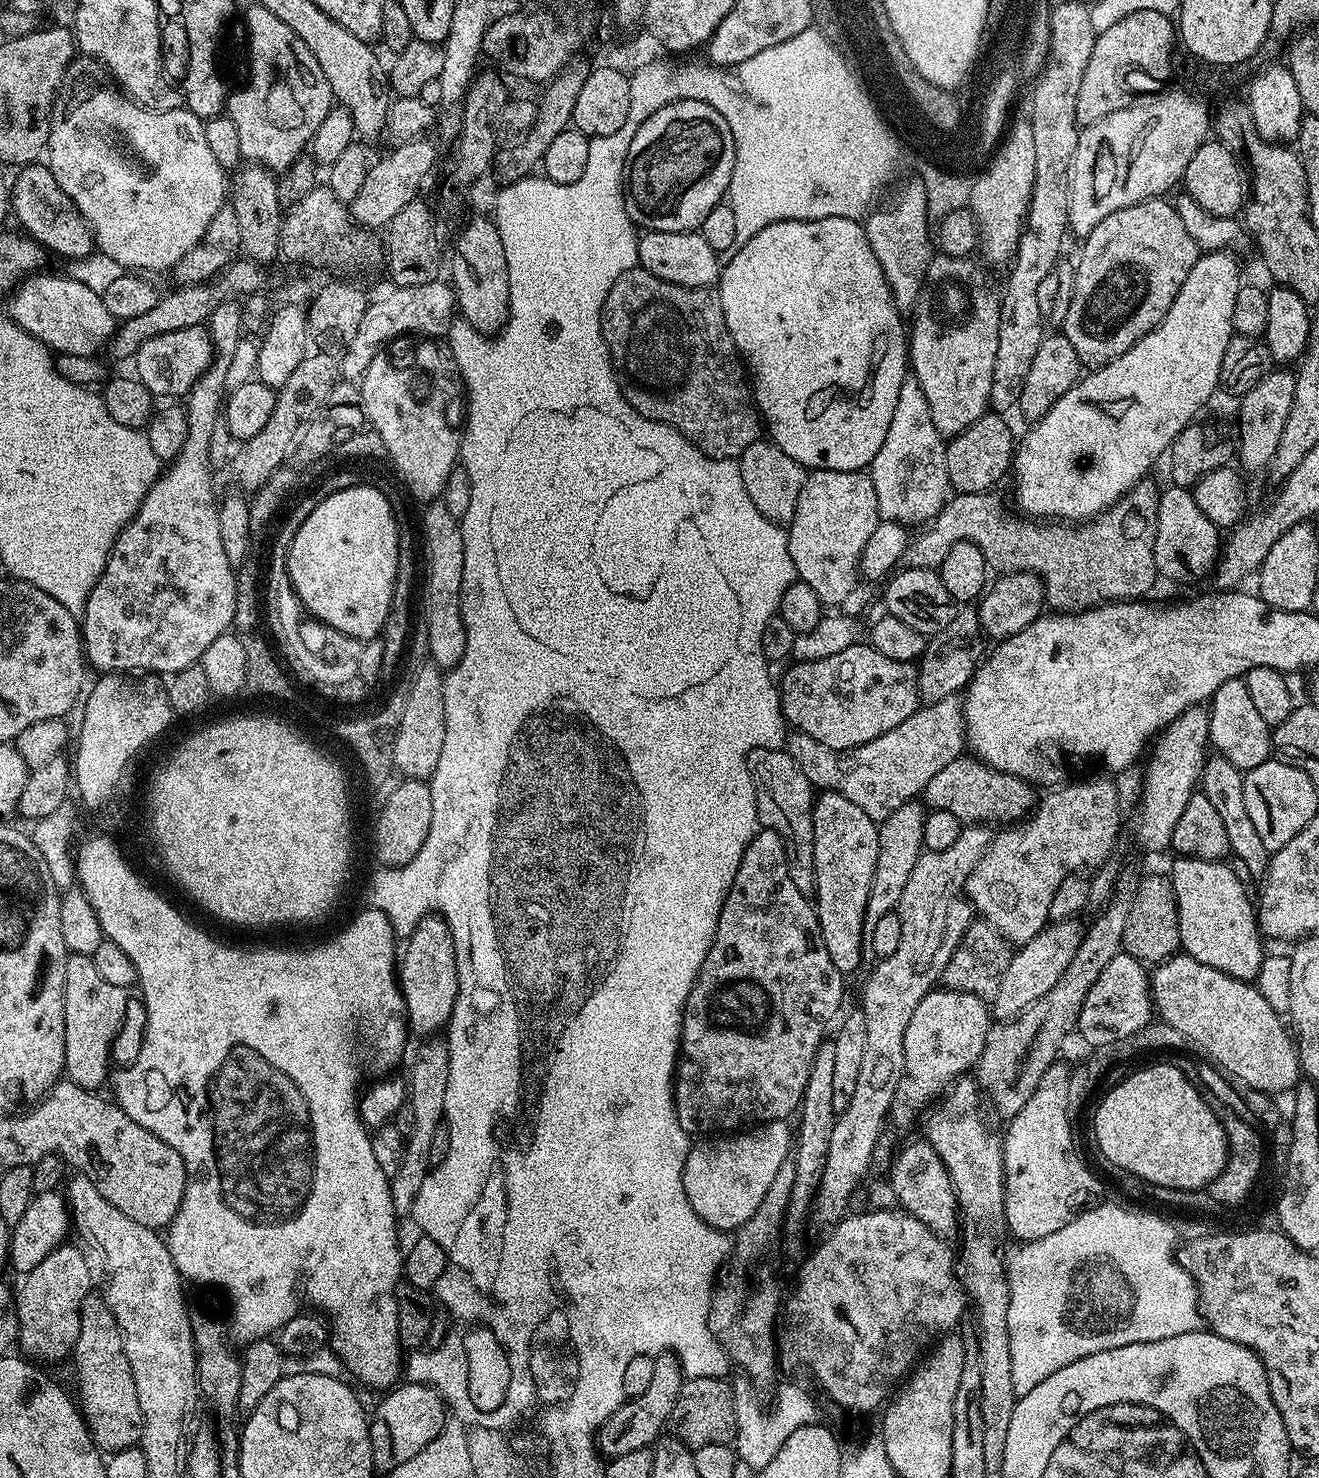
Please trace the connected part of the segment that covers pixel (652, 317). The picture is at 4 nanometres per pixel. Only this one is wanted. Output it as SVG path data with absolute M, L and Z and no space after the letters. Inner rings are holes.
M634 267L626 270L616 279L610 294L604 303L604 315L602 317L603 327L610 337L610 351L617 361L620 360L628 367L628 372L632 375L633 397L641 396L644 399L643 407L647 415L656 418L668 424L671 428L677 428L690 443L693 444L705 456L712 456L715 460L731 460L738 458L746 450L746 446L753 444L755 440L762 436L762 417L756 407L756 402L750 387L749 377L746 375L745 365L742 363L742 357L736 351L734 338L730 338L730 330L726 326L726 318L722 314L722 302L719 295L711 287L706 288L687 288L678 286L674 282L666 282L654 274L650 274L642 267Z

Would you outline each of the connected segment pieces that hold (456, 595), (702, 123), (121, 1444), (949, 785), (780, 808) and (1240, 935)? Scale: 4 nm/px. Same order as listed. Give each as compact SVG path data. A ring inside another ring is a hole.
M432 502L427 505L428 508L424 512L424 556L422 552L422 560L428 565L423 565L422 580L424 576L424 616L423 619L428 625L428 655L431 663L435 664L441 670L455 668L456 663L462 658L462 654L466 654L466 626L464 625L464 615L460 609L460 591L462 590L462 566L464 565L464 543L462 542L462 530L460 529L460 520L454 514L450 514L450 510L446 510L446 506L442 502Z
M679 100L670 106L662 106L662 110L650 114L650 118L646 118L646 122L642 122L642 126L638 126L638 134L634 134L634 138L630 142L630 154L624 169L624 205L629 218L637 229L650 232L695 232L699 230L706 219L706 214L710 214L710 210L714 210L714 206L718 206L727 197L735 161L734 134L730 130L730 126L726 126L726 118L722 118L722 114L718 114L718 110L714 110L714 106L706 106L706 102L697 100Z
M89 1294L80 1305L75 1356L76 1380L80 1383L78 1407L87 1421L91 1443L108 1454L137 1447L144 1425L142 1406L138 1406L138 1390L134 1386L134 1374L126 1358L120 1328L99 1295Z
M965 754L959 756L950 766L942 766L922 793L922 800L929 809L950 810L954 818L958 818L965 825L991 825L991 820L1001 820L1001 825L1008 826L1013 822L1020 822L1031 813L1038 803L1038 796L1033 785L1027 784L1017 776L1008 776L999 772L982 761Z
M754 748L748 756L748 769L756 791L756 805L761 825L774 830L786 846L786 858L790 879L802 894L811 897L816 890L814 878L814 822L812 801L814 789L802 774L794 758L786 750L778 748Z
M1173 859L1170 879L1176 895L1183 955L1239 980L1255 981L1266 955L1258 912L1242 881L1228 862Z

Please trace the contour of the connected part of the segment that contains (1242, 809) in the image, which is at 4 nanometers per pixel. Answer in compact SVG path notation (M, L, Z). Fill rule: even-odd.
M1219 754L1209 755L1205 759L1198 788L1199 791L1206 794L1206 798L1210 798L1215 812L1217 812L1224 825L1229 853L1233 857L1236 855L1244 863L1245 870L1256 879L1256 882L1263 881L1264 876L1268 873L1270 853L1262 843L1258 830L1254 830L1254 821L1246 810L1244 772L1234 767L1230 762L1226 762L1226 758L1222 758Z

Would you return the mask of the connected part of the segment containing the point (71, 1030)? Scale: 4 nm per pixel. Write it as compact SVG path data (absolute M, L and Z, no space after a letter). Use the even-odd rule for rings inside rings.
M69 955L66 962L66 986L64 987L64 1017L66 1018L66 1058L64 1071L67 1079L78 1086L89 1090L99 1089L100 1083L107 1081L110 1076L108 1063L112 1060L112 1043L124 1024L124 1015L128 1012L128 988L110 986L102 974L98 974L98 966L94 966L91 956Z

